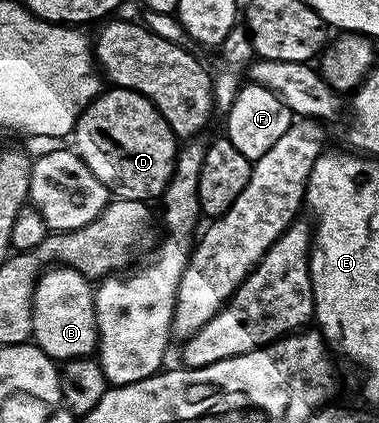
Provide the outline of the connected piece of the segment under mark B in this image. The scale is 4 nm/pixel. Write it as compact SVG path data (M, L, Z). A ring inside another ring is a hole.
M54 265L41 272L33 290L32 342L48 359L88 359L97 349L97 314L93 304L95 287L83 273Z

